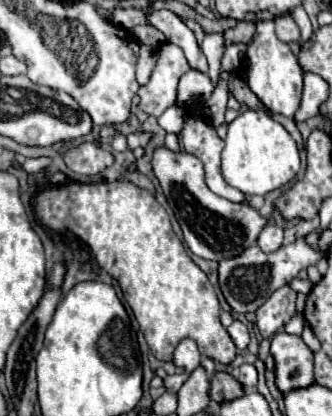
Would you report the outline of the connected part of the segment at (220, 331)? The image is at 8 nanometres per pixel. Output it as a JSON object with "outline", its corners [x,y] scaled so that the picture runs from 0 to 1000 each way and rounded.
{"outline":[[[217,435],[181,450],[133,454],[108,474],[108,522],[145,550],[181,560],[211,555],[271,589],[295,637],[319,647],[343,671],[355,671],[373,719],[398,738],[404,762],[470,863],[518,868],[524,839],[548,815],[590,820],[602,849],[627,853],[651,873],[693,877],[711,863],[711,829],[699,825],[687,796],[663,776],[663,728],[645,690],[633,685],[620,656],[554,603],[554,589],[518,555],[500,502],[464,478],[458,464],[386,435],[301,435],[301,440]]]}

